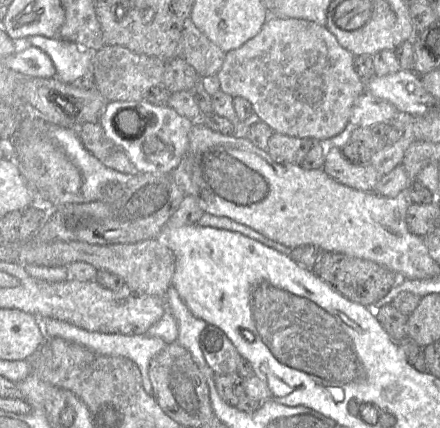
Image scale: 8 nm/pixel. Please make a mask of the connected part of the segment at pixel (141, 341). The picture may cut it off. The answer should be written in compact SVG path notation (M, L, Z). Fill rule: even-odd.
M42 318L40 320L46 335L46 340L54 337L59 337L64 340L80 344L100 355L125 357L132 360L138 366L141 372L144 390L149 395L153 394L153 387L149 378L149 364L151 359L159 352L161 352L167 345L161 338L147 336L146 334L144 335L107 334L101 332L88 331L79 328L73 324L70 324L68 322L57 319Z

